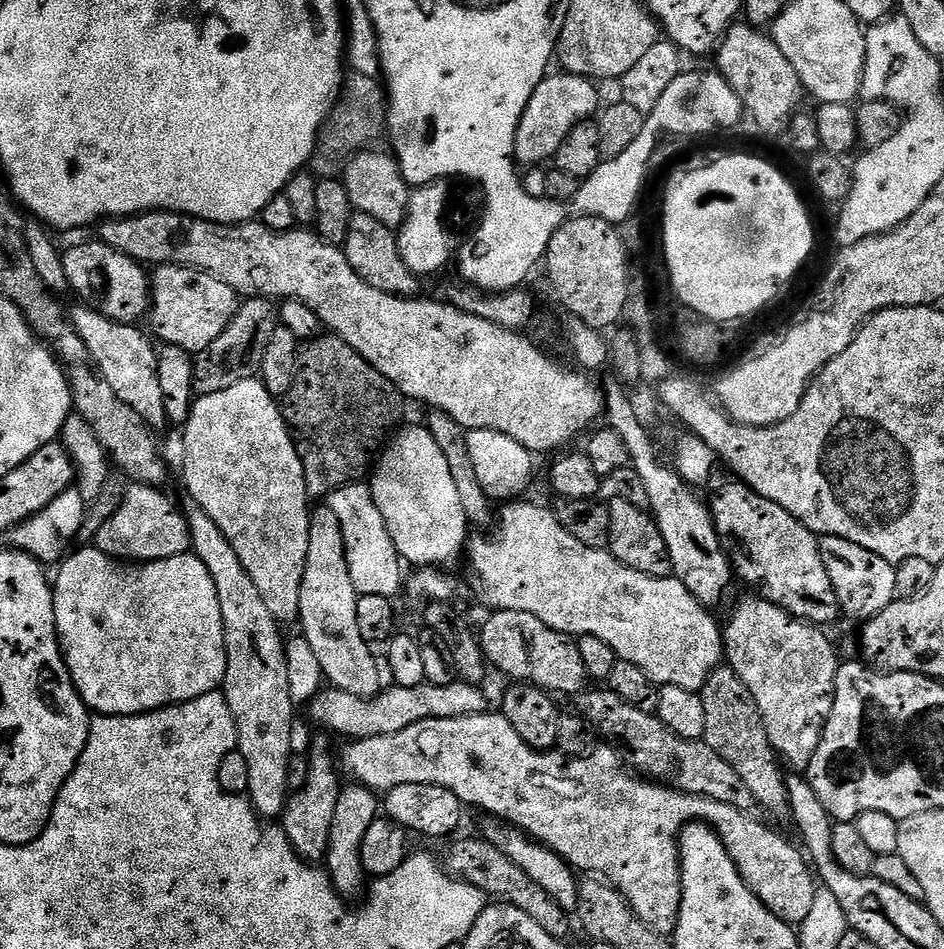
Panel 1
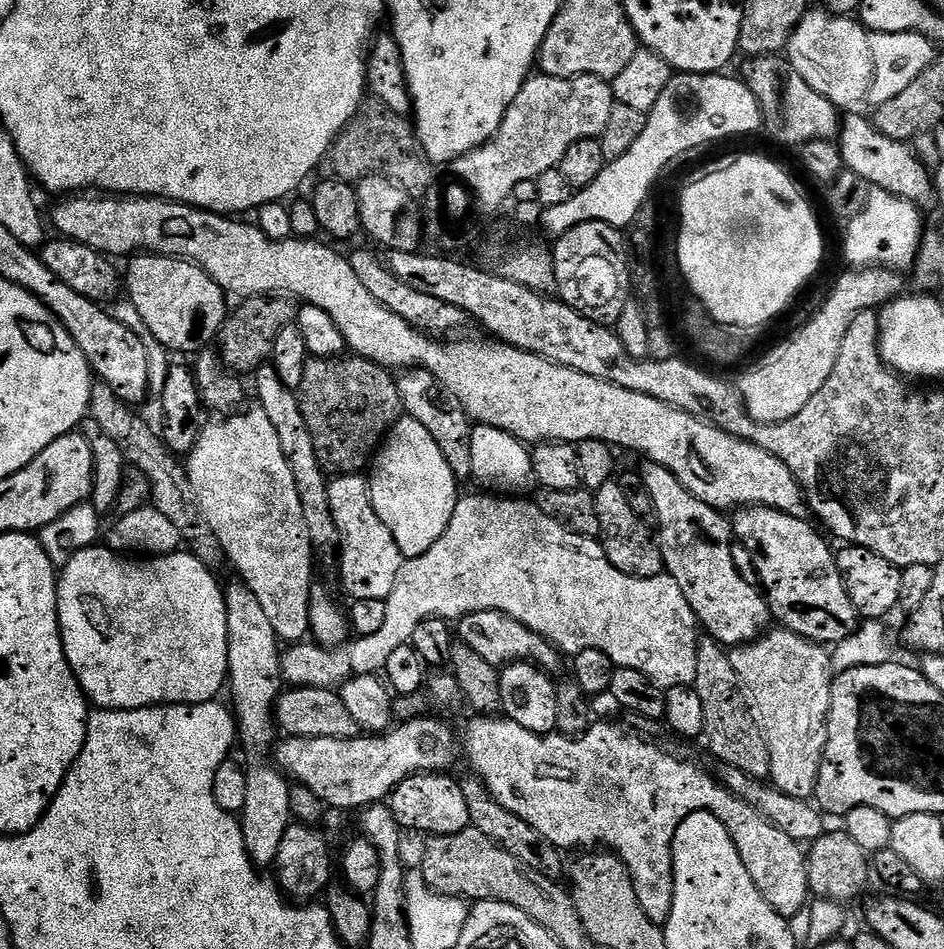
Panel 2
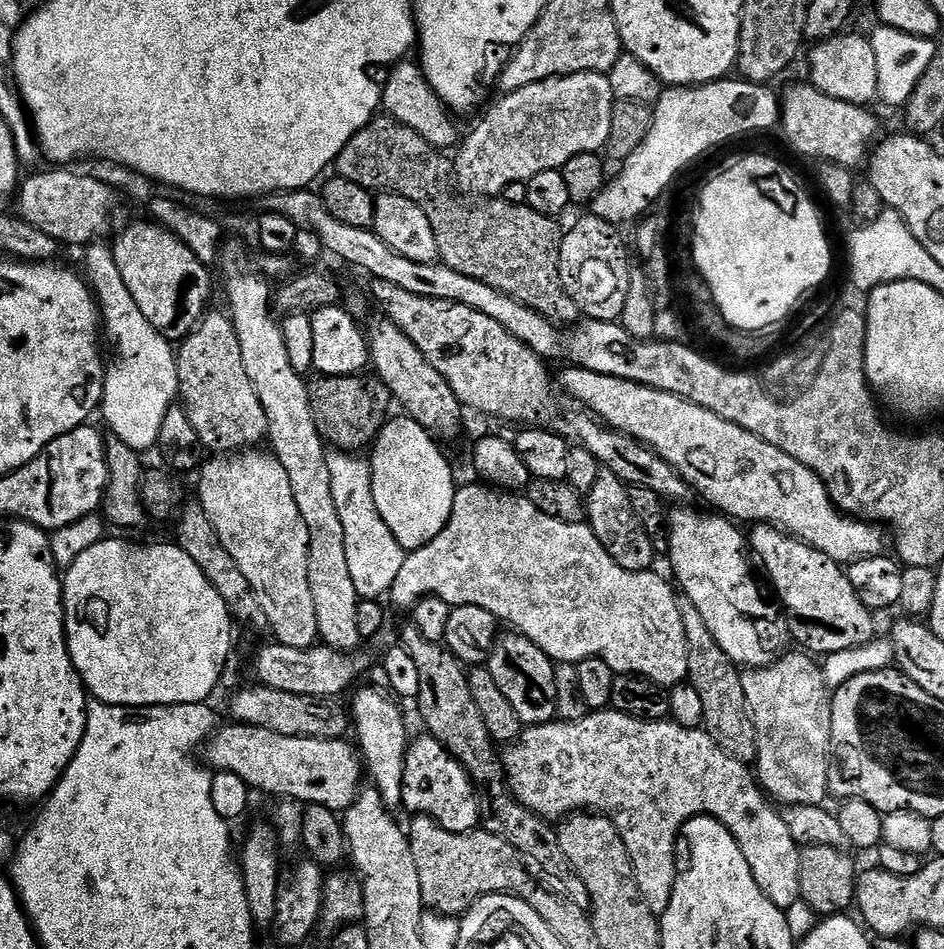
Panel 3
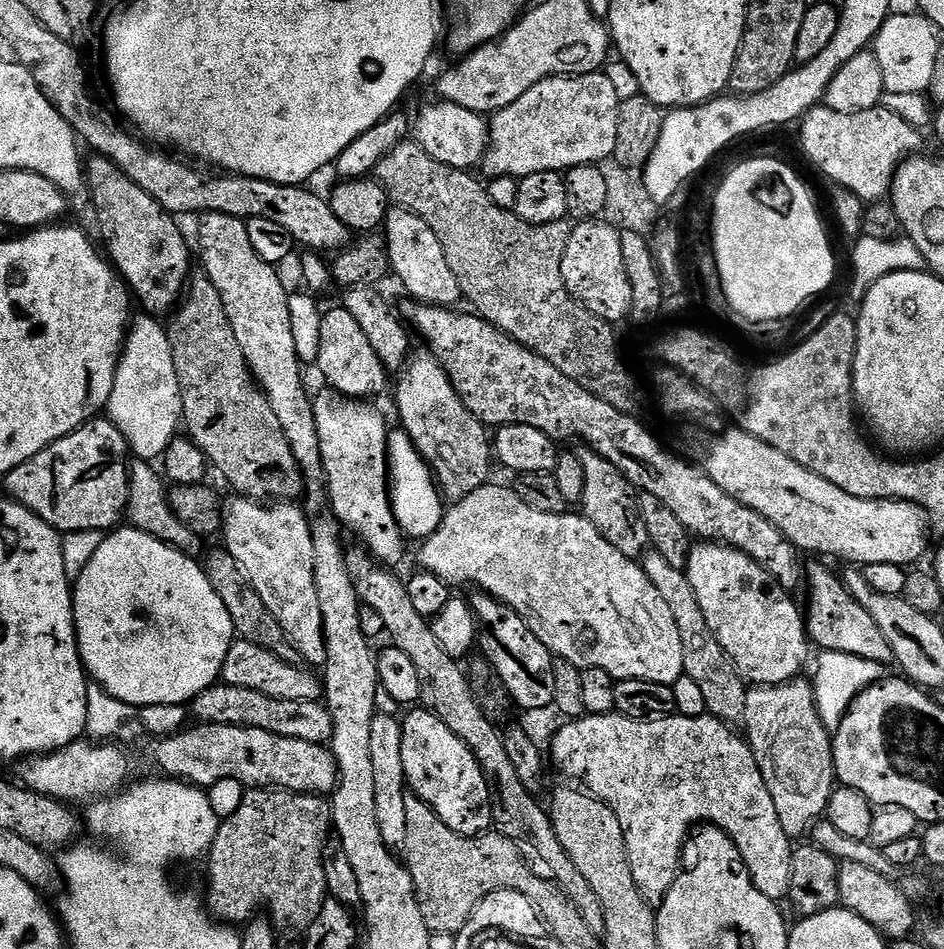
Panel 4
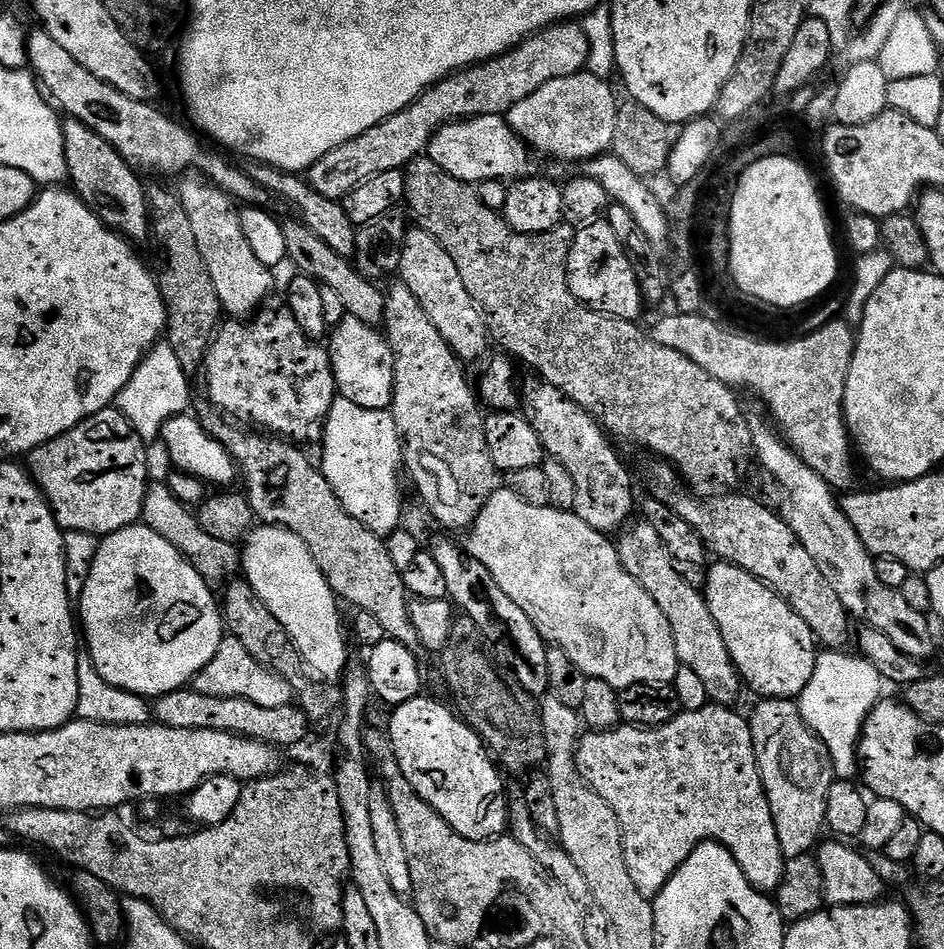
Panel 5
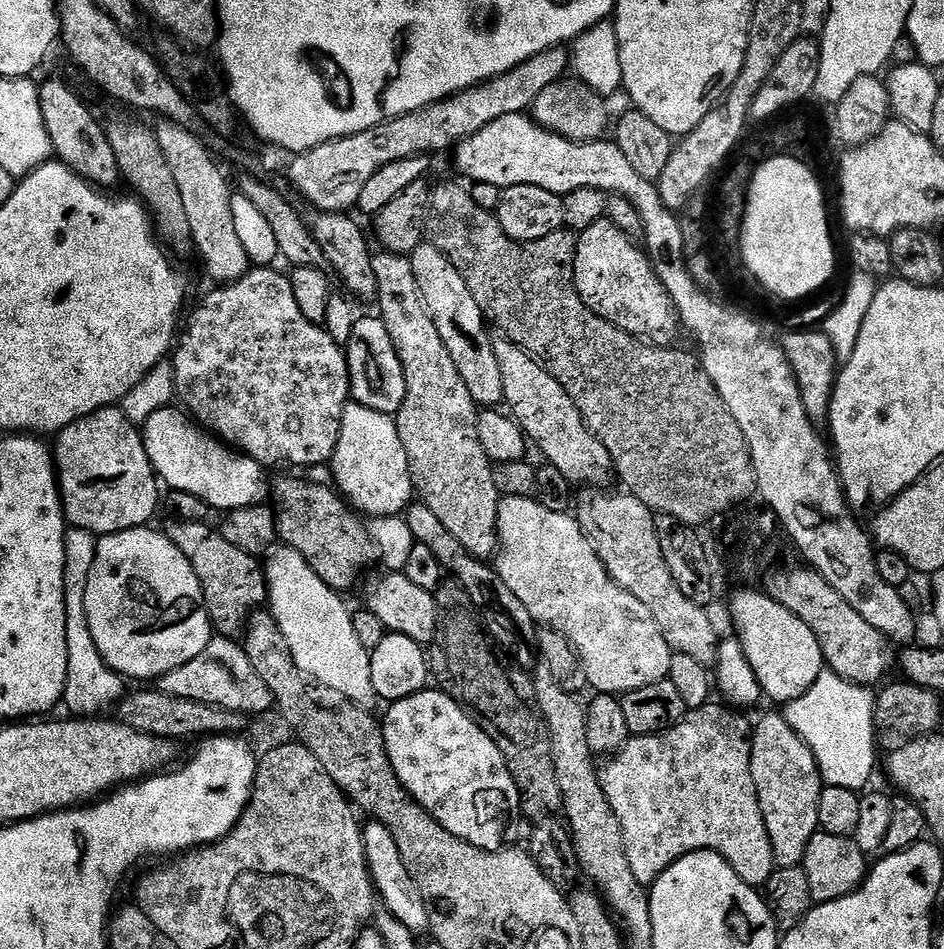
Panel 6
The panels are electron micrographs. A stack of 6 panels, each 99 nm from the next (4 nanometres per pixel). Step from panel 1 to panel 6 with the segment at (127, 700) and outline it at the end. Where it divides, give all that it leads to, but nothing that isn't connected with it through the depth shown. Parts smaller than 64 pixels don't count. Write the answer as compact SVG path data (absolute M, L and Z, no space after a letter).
M145 526L143 528L131 528L125 532L115 532L109 536L99 537L96 541L96 557L94 558L94 570L90 570L90 582L86 582L86 618L90 622L90 634L94 634L94 646L98 646L98 654L110 667L117 672L119 676L132 680L152 680L159 681L161 676L170 674L170 670L178 670L178 666L186 666L190 658L198 658L202 650L212 641L214 629L208 611L204 608L204 599L202 598L202 586L182 550L170 542L163 531L155 532L155 527Z

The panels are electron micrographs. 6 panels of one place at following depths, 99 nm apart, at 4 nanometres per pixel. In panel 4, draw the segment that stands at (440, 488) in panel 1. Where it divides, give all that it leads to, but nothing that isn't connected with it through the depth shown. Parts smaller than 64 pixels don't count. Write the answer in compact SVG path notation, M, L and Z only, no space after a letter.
M403 430L389 431L388 474L392 509L398 526L409 541L423 542L427 540L429 536L436 533L438 526L444 520L446 504L442 499L442 493L432 475L431 468L420 457L420 451L416 449L408 433Z

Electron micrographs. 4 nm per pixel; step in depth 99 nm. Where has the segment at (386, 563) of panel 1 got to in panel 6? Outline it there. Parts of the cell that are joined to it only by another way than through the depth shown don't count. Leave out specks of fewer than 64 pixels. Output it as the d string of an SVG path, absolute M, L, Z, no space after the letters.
M355 402L346 406L330 467L332 480L340 487L339 495L365 517L399 516L413 503L414 489L406 446L402 446L402 438L398 438L396 421L378 410L370 410L370 406Z

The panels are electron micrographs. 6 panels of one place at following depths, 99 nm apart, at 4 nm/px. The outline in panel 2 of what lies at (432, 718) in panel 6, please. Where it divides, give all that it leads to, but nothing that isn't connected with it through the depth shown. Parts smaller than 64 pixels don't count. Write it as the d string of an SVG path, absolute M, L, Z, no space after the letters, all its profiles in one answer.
M420 772L403 780L390 797L392 817L400 823L401 829L425 832L425 837L458 834L470 827L470 810L466 810L466 797L460 789L459 779L443 772Z

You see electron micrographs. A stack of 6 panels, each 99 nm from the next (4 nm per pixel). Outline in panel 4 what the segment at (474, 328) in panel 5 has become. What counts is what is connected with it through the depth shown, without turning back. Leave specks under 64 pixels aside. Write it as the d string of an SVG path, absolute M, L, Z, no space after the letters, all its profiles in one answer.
M389 207L388 216L382 225L382 235L388 249L390 272L404 283L409 297L422 304L439 304L441 306L459 305L462 293L458 286L458 278L454 278L454 270L450 270L450 262L446 262L446 253L442 250L442 242L438 242L438 234L418 214L409 208Z

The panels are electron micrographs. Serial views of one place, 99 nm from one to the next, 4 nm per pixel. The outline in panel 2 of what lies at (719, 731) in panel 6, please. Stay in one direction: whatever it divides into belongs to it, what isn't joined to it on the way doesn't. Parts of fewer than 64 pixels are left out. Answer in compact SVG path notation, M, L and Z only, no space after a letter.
M477 715L472 719L476 720L470 721L464 732L464 752L468 755L469 766L473 768L471 771L490 790L492 797L502 802L510 814L518 814L522 822L530 822L530 826L534 826L542 838L558 849L592 850L603 846L607 851L616 853L628 867L638 902L642 902L642 910L646 910L646 918L650 918L650 922L661 926L668 923L674 902L672 843L678 826L682 826L692 812L714 814L714 818L718 818L718 822L730 830L730 838L734 838L734 846L738 846L738 854L750 878L754 878L754 886L758 886L762 898L774 906L779 916L793 918L809 907L805 849L796 844L794 838L782 834L778 826L770 826L762 814L746 806L742 798L735 796L694 761L679 760L674 753L659 748L656 742L649 742L643 735L635 731L627 732L616 724L596 722L583 736L573 738L559 734L539 736L526 730L526 726L518 726L518 722L507 718Z

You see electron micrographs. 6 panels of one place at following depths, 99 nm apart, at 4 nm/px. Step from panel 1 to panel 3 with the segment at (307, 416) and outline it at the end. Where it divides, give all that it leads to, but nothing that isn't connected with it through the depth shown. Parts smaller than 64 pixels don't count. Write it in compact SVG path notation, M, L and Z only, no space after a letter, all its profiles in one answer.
M357 374L354 376L322 376L308 384L308 397L318 426L318 434L325 445L337 452L360 454L371 449L376 436L390 419L388 407L394 401L390 390L375 374Z

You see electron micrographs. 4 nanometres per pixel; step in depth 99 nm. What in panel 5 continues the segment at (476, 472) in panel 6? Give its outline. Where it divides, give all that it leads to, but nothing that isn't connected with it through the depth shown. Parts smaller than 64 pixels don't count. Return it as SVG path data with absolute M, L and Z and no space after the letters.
M392 282L384 288L384 323L382 331L387 339L388 345L392 348L392 357L394 358L394 394L392 395L392 407L390 409L394 422L398 426L398 434L400 435L400 443L402 445L402 464L412 475L412 480L416 483L416 492L424 499L426 507L432 511L432 516L441 524L441 529L452 530L448 528L461 528L467 530L478 518L478 514L482 510L482 506L486 506L486 502L492 497L493 492L498 488L498 473L494 462L490 458L490 446L486 446L486 430L484 429L485 413L480 412L482 409L481 401L478 399L477 393L468 385L468 376L464 373L465 365L459 356L453 352L452 347L446 342L446 338L442 338L442 334L438 334L438 326L434 326L434 322L430 322L430 314L426 314L426 310L422 310L422 302L418 302L418 298L414 298L414 294L410 294L410 286L399 282Z

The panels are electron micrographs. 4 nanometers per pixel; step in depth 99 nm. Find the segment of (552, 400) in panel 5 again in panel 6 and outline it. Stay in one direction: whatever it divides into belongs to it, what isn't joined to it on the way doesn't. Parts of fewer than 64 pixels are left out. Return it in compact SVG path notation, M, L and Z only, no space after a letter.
M493 339L492 349L494 358L498 358L498 366L502 369L502 390L507 411L512 419L518 422L518 426L524 431L524 435L528 437L529 441L535 447L536 444L540 447L540 452L544 455L543 459L547 463L553 464L558 470L562 470L562 474L566 474L566 478L573 486L583 486L588 490L600 490L611 485L608 483L614 480L614 469L610 450L606 450L606 446L602 446L602 442L586 426L574 398L570 398L570 394L566 394L563 386L541 366L539 360L532 357L525 348L519 348L513 340Z

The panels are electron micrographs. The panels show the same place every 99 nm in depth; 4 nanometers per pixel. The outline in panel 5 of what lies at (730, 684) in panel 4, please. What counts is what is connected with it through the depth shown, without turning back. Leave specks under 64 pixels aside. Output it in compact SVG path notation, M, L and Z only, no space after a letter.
M646 522L639 523L633 523L619 533L622 566L652 595L654 602L658 602L662 614L666 614L681 665L694 670L694 674L702 678L709 701L716 706L735 705L742 689L740 672L732 663L730 650L726 650L726 638L722 638L722 630L718 630L718 622L714 622L714 614L710 614L703 591L690 586L690 582L686 582L686 578L674 570L674 562L670 562L670 550L666 550L666 542L658 538L658 530Z

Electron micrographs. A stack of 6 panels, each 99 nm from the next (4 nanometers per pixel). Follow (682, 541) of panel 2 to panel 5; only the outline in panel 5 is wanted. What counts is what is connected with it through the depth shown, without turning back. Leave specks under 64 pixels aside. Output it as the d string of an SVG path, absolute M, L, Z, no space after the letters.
M713 563L702 591L718 630L722 630L722 638L726 638L726 650L730 650L741 681L772 700L799 697L810 682L810 674L814 674L818 655L818 641L810 626L773 588L733 564Z

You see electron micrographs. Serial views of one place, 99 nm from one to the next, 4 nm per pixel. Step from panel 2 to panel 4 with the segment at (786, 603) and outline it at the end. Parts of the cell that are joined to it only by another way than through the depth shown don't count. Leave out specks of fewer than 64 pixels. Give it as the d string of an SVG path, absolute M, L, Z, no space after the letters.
M816 562L820 564L807 565L806 568L806 588L808 584L808 608L806 604L806 631L808 633L808 639L813 645L817 644L817 649L823 650L825 652L837 652L838 654L854 654L854 658L866 658L870 662L878 662L881 666L888 666L893 663L892 651L890 650L890 642L886 642L886 634L882 634L882 630L878 630L878 626L874 622L872 615L864 609L864 607L855 600L855 598L850 594L850 590L845 586L843 579L839 575L835 576L830 569L827 568L827 563Z

